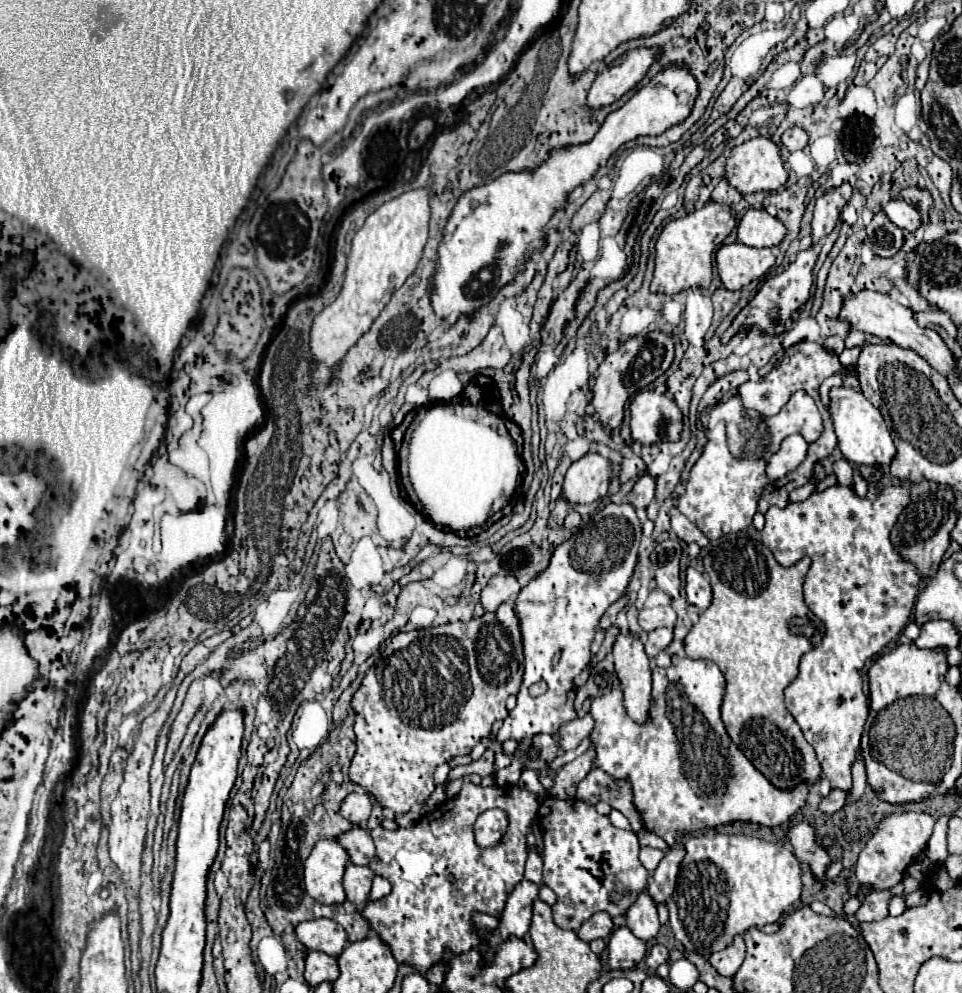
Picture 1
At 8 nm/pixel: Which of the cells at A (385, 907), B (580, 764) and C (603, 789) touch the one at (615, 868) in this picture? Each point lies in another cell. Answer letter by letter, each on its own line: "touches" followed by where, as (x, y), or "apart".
A: touches (537, 808)
B: touches (560, 797)
C: touches (585, 801)

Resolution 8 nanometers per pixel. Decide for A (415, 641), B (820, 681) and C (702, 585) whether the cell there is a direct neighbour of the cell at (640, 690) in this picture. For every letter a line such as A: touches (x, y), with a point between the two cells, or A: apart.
A: apart
B: apart
C: apart

